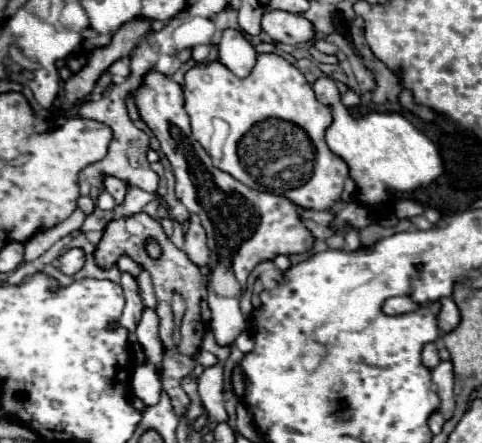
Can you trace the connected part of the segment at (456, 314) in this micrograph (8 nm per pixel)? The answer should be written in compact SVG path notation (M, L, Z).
M446 297L442 299L442 309L440 309L440 315L438 315L438 325L442 331L454 331L460 323L460 309L456 307L456 303Z

